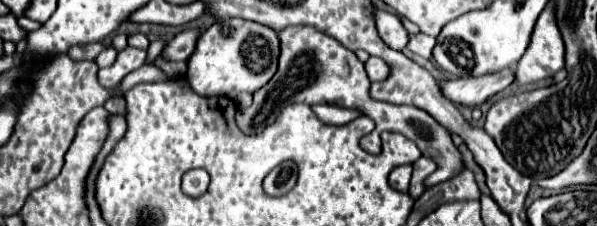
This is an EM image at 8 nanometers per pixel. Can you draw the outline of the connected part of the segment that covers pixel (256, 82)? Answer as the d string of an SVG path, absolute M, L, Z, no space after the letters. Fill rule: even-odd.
M228 18L222 22L214 22L196 42L194 54L188 58L188 84L200 96L224 96L236 98L240 92L254 94L258 88L268 84L268 80L278 70L280 56L280 38L276 30L242 20Z

